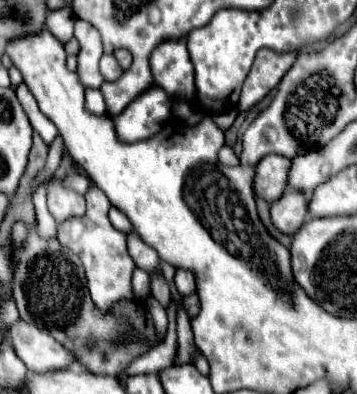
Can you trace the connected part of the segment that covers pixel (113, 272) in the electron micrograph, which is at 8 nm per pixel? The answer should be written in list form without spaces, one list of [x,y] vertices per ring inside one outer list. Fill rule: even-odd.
[[[93,187],[87,191],[85,199],[87,199],[87,213],[83,217],[67,219],[65,223],[61,223],[57,237],[63,247],[69,247],[69,249],[73,249],[73,253],[79,255],[79,259],[85,267],[89,295],[91,295],[95,307],[103,315],[109,315],[109,313],[113,313],[113,307],[119,301],[133,301],[131,275],[133,275],[135,263],[127,253],[127,235],[117,231],[107,217],[111,203],[105,197],[105,193],[97,187]]]

